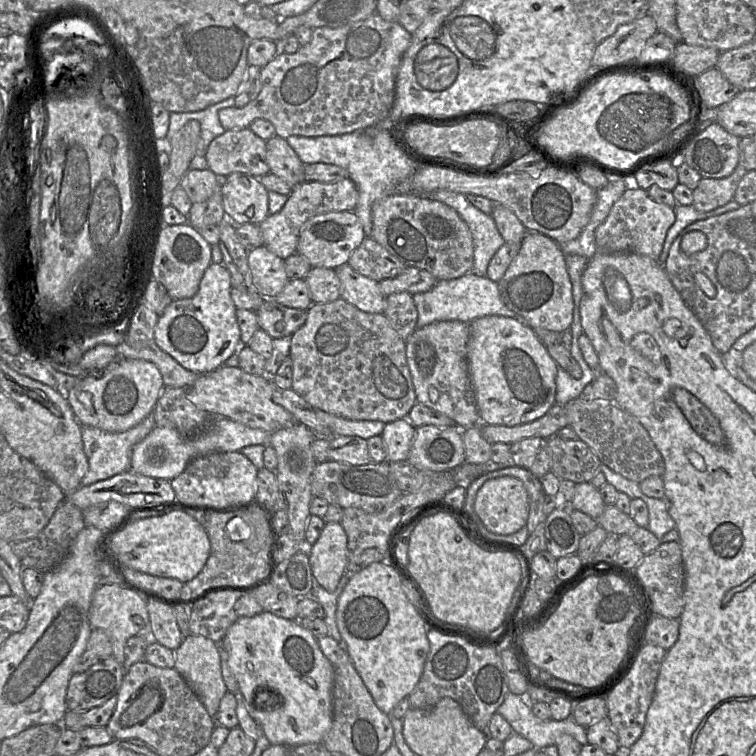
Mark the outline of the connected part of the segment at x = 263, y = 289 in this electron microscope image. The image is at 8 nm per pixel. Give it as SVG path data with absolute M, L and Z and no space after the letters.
M264 245L248 252L248 265L253 284L264 298L277 296L289 281L284 260Z

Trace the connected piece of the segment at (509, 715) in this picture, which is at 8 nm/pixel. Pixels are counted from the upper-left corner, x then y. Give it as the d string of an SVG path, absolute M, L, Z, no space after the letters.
M509 692L497 713L510 724L514 733L528 739L536 749L555 745L560 734L569 734L582 745L588 743L586 727L575 722L572 713L563 720L541 720L533 714L525 696Z

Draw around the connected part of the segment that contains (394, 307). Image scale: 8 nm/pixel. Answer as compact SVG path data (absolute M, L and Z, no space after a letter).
M408 292L387 296L383 314L405 342L417 329L418 311L414 304L413 295Z

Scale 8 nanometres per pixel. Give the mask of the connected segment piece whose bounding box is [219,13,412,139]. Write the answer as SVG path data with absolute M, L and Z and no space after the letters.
M375 13L365 20L354 22L338 28L317 27L313 29L310 42L299 48L296 53L288 54L279 51L277 55L264 67L261 68L262 89L259 95L242 108L228 107L219 112L219 120L225 131L249 127L256 119L270 121L274 127L276 135L281 138L289 136L319 137L351 133L356 130L369 128L386 119L393 106L395 97L396 78L398 68L403 54L409 48L412 35L397 21L386 21L379 14Z

